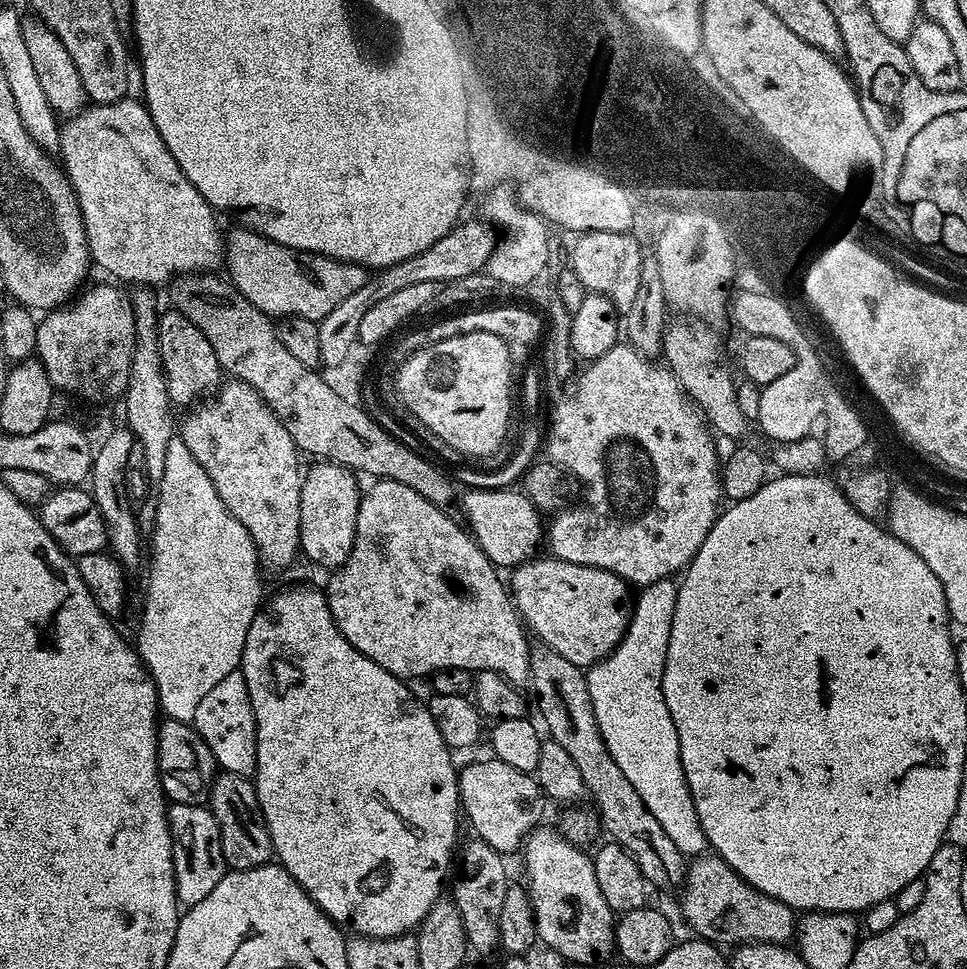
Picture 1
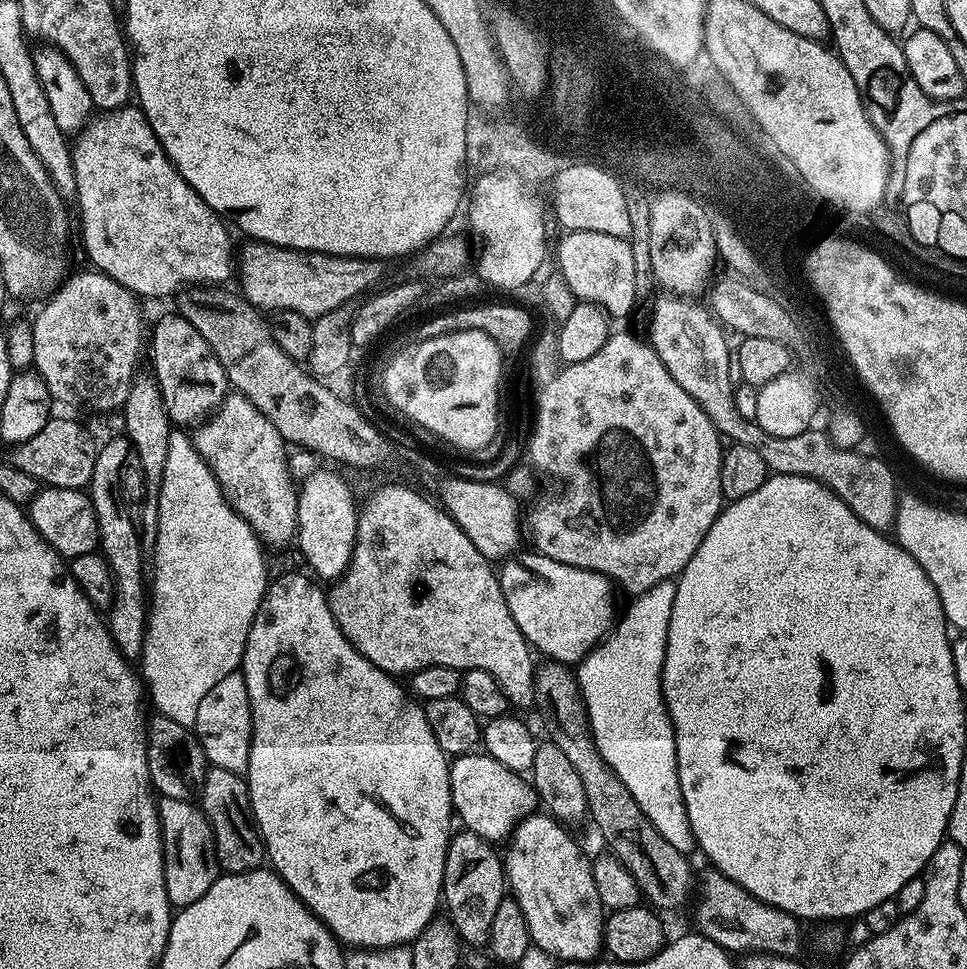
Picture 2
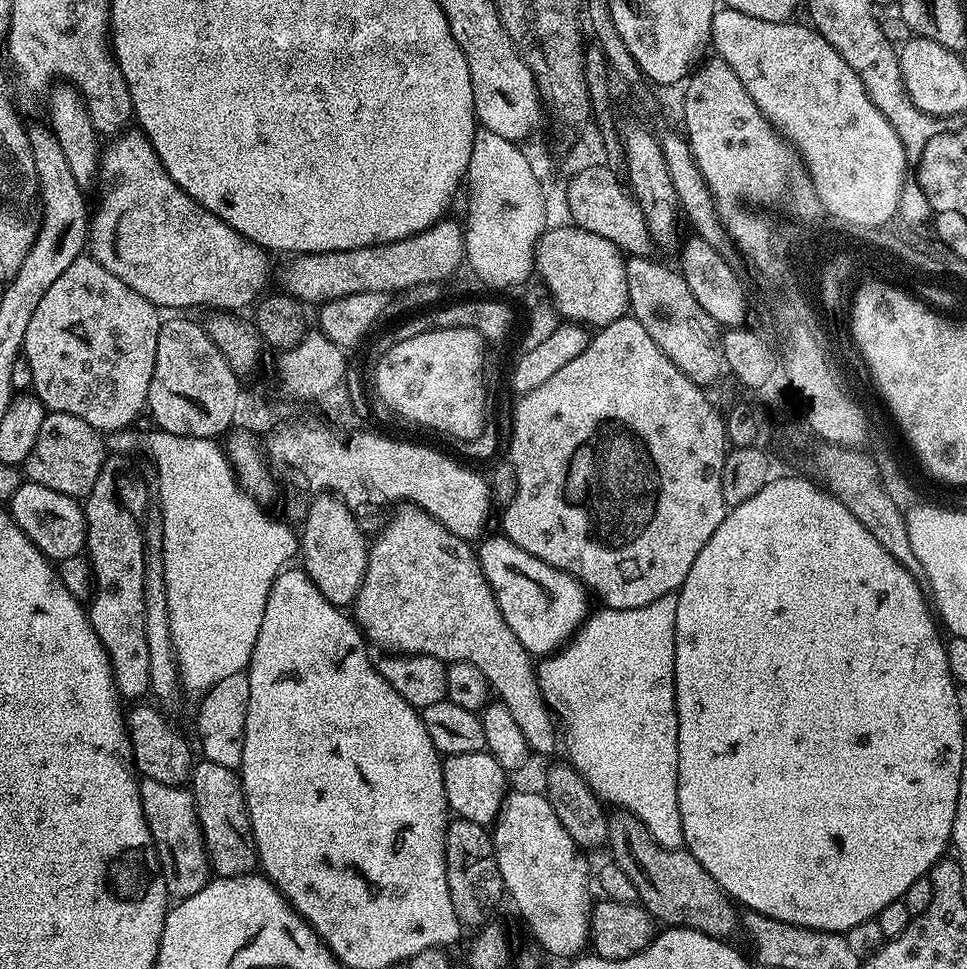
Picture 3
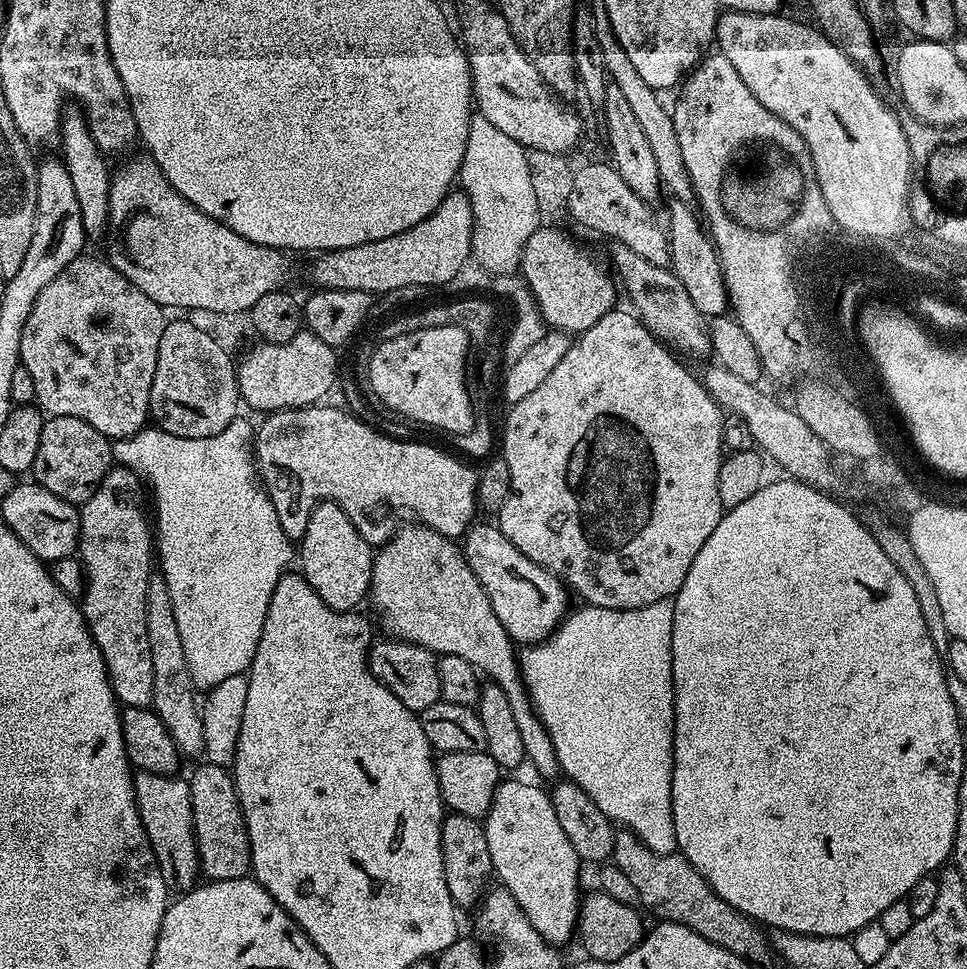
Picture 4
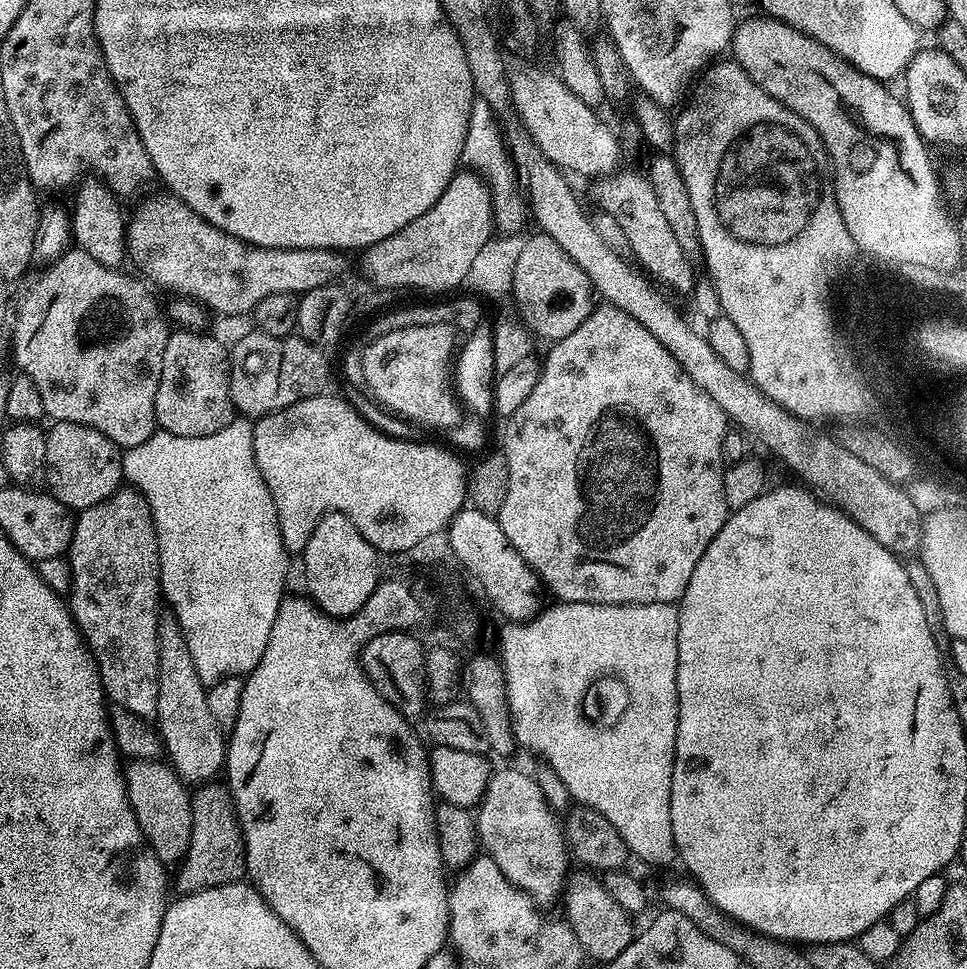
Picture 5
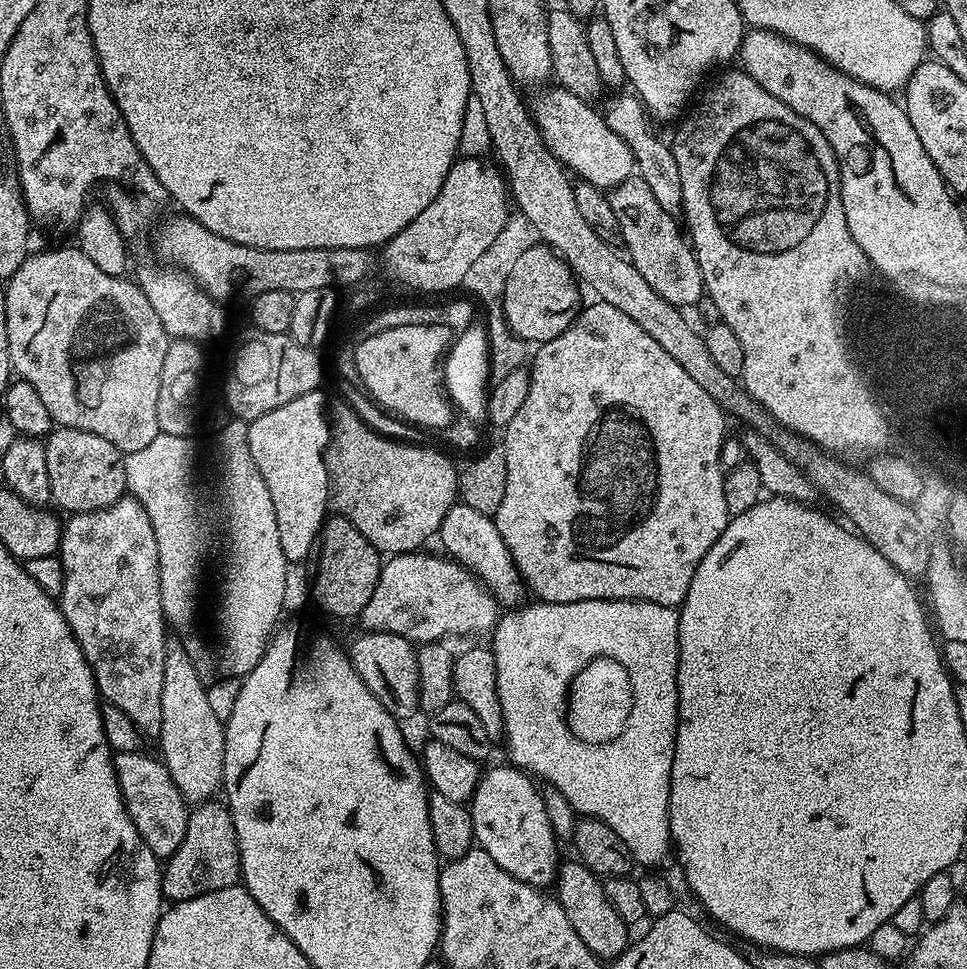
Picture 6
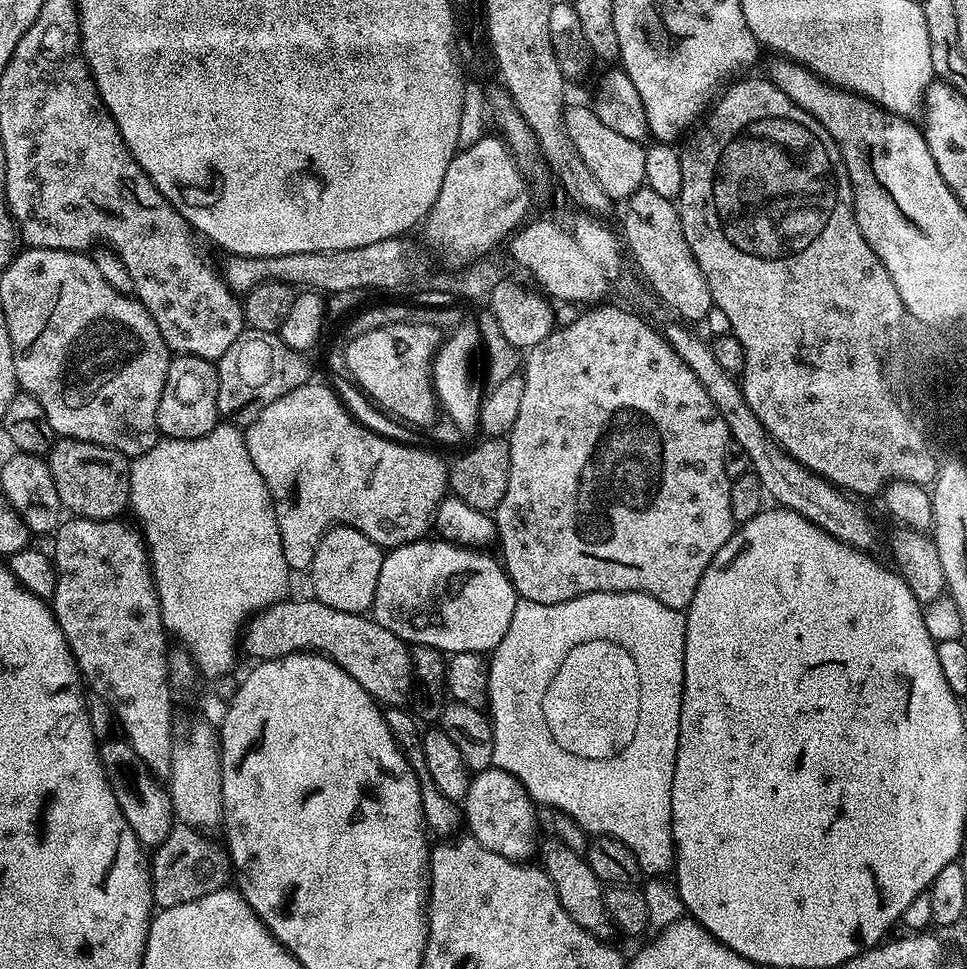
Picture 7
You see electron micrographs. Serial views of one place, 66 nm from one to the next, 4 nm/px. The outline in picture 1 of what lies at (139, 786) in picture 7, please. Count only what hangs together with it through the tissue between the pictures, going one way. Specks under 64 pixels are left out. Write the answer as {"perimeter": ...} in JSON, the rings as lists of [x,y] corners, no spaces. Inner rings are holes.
{"perimeter":[[[172,804],[168,808],[168,833],[172,839],[172,865],[176,879],[176,898],[181,905],[202,902],[218,882],[222,882],[226,865],[218,822],[211,807],[203,804]]]}

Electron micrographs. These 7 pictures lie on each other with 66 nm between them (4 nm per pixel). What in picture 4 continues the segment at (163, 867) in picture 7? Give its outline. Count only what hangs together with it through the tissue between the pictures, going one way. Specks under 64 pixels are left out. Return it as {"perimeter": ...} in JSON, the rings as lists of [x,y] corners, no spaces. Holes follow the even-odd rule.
{"perimeter":[[[201,763],[193,770],[192,776],[187,777],[194,810],[200,871],[209,881],[245,879],[252,870],[250,834],[236,793],[233,773],[217,764]]]}

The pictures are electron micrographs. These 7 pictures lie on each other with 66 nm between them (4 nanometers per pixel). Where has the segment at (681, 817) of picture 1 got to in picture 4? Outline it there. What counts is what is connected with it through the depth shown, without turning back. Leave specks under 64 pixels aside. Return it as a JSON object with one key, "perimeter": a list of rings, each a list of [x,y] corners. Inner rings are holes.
{"perimeter":[[[671,599],[650,602],[650,606],[641,608],[594,608],[580,606],[576,613],[565,615],[559,628],[547,638],[525,647],[518,659],[522,665],[524,687],[532,698],[533,709],[540,716],[544,728],[554,742],[556,761],[560,763],[560,771],[569,780],[573,780],[606,814],[609,820],[623,826],[627,831],[644,843],[647,848],[658,854],[676,852],[676,835],[674,834],[674,814],[672,813],[672,751],[674,750],[674,686],[672,685],[672,619],[674,603]]]}

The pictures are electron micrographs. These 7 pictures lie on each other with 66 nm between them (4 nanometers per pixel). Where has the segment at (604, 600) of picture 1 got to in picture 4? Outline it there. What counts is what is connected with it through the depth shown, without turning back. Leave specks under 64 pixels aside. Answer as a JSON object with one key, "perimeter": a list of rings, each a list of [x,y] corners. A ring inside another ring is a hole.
{"perimeter":[[[473,523],[462,537],[462,547],[470,570],[474,570],[478,582],[486,590],[486,598],[490,598],[490,606],[494,610],[494,614],[498,614],[498,622],[502,622],[506,634],[513,642],[528,646],[559,628],[561,620],[566,615],[564,607],[568,604],[568,596],[570,597],[569,589],[564,581],[559,580],[555,574],[538,566],[538,562],[530,562],[530,558],[526,558],[526,554],[522,554],[522,550],[518,550],[501,534],[495,523]]]}

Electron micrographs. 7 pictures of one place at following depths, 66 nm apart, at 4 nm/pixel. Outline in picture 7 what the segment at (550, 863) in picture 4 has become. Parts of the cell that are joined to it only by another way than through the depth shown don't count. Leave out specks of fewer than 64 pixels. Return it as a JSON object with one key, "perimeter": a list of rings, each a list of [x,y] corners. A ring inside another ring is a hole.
{"perimeter":[[[495,766],[485,772],[477,772],[468,781],[468,792],[462,801],[462,811],[466,821],[466,828],[472,831],[471,839],[484,847],[486,852],[498,854],[505,860],[524,862],[528,855],[536,848],[536,834],[538,836],[538,808],[528,791],[510,774]]]}

